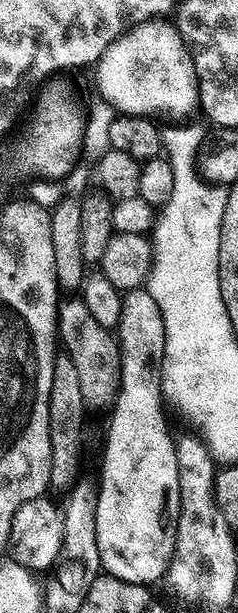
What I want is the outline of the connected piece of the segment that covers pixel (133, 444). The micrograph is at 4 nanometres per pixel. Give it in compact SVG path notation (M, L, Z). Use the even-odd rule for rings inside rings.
M146 286L135 287L123 295L121 317L117 328L117 342L119 345L119 386L115 392L111 411L111 424L107 427L107 444L103 447L103 468L97 474L98 495L96 497L96 541L97 553L100 555L100 565L106 574L117 577L121 581L152 585L158 579L162 580L167 573L167 566L171 563L171 554L175 548L175 530L179 520L179 478L177 477L177 453L175 452L176 436L171 435L167 428L167 415L163 412L165 396L162 389L163 382L163 350L165 349L165 325L161 321L161 309L157 309L157 301L153 301L151 292Z

